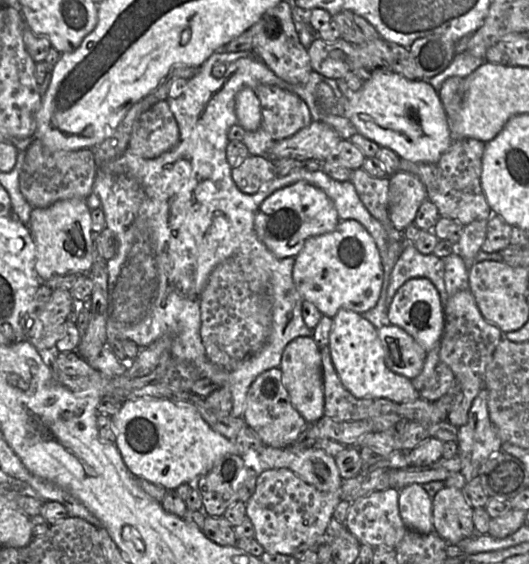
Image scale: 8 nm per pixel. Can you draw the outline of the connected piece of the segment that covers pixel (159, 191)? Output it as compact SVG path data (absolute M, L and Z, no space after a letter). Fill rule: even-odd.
M216 51L214 52L199 68L198 73L190 79L178 79L172 83L169 89L169 94L166 99L167 103L169 104L170 110L173 113L180 133L180 140L178 144L170 151L160 155L157 158L153 159L146 159L140 156L137 156L131 153L128 149L125 151L123 155L117 158L114 161L108 162L106 164L101 165L97 168L93 192L99 197L101 201L101 209L105 215L106 227L109 228L111 231L114 232L118 239L118 250L116 255L107 261L107 270L108 270L108 307L107 307L107 322L106 322L106 344L110 345L114 341L117 340L126 340L129 339L135 342L140 348L145 348L150 345L152 342L156 341L161 337L169 337L171 339L171 357L176 360L181 360L184 362L190 362L194 366L197 367L201 376L203 378L210 379L213 383L217 386L228 386L232 396L232 410L230 415L233 417L241 417L244 413L245 407L245 400L246 395L249 390L249 386L254 382L254 380L264 371L267 371L272 368L277 368L280 366L281 358L284 349L286 346L298 337L313 337L314 331L308 328L302 317L302 297L298 293L292 278L292 270L294 266L294 258L277 258L275 257L258 239L255 230L254 230L254 217L255 214L261 205L261 203L270 196L273 192L278 189L284 188L290 184L303 181L309 183L320 190L322 190L333 202L338 217L341 220L355 220L359 222L369 233L373 234L373 236L377 238L386 238L386 231L382 224L376 220L369 211L365 208L363 203L361 202L353 184L350 181L346 182L339 182L328 175L326 175L323 170L319 171L309 171L305 167L299 167L293 169L289 174L284 177L276 177L269 182L264 183L259 190L255 194L244 194L242 193L237 186L235 185L232 177L231 177L231 169L232 167L227 162L226 158L226 147L229 143L228 139L228 130L229 128L237 123L237 118L235 114L235 98L237 93L245 88L249 87L253 90L258 85L274 85L281 89L287 90L291 92L291 86L295 86L296 84L290 84L285 82L284 80L277 77L260 59L253 59L253 58L241 58L233 63L227 65L227 70L225 75L220 78L216 79L212 76L212 68L215 63L223 63L225 61L225 52L224 51ZM233 255L244 255L247 257L251 265L257 272L265 273L268 277L268 287L270 289L270 295L273 298L273 307L272 307L272 324L270 333L265 344L262 346L260 351L255 355L251 356L248 360L246 360L239 368L227 372L223 371L217 366L213 365L206 357L205 350L201 341L200 337L200 326L201 326L201 317L200 317L200 298L202 290L208 280L208 277L212 270L222 261L225 259L233 256Z

